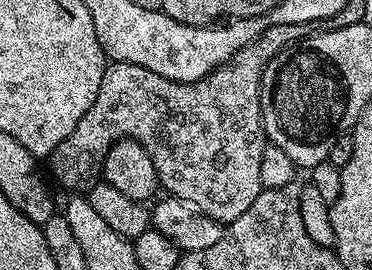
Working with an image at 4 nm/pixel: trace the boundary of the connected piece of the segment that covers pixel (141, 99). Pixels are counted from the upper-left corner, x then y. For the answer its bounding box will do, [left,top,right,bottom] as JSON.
[49,22,316,223]

